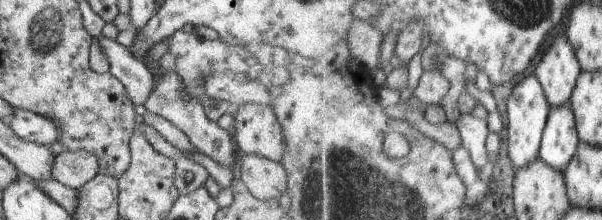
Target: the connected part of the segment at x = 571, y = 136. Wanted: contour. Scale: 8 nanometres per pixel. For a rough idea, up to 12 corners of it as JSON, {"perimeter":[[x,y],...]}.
{"perimeter":[[571,104],[551,106],[539,158],[565,172],[580,144]]}

